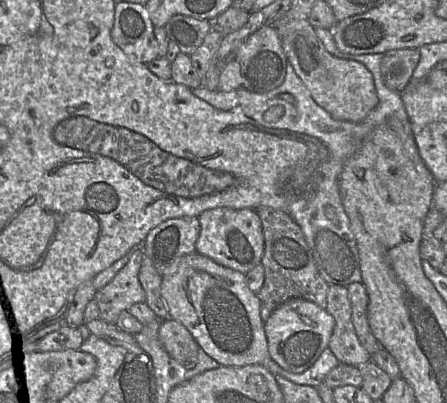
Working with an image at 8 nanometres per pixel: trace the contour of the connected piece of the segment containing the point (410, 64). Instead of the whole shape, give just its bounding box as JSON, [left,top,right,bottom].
[381,48,420,92]

